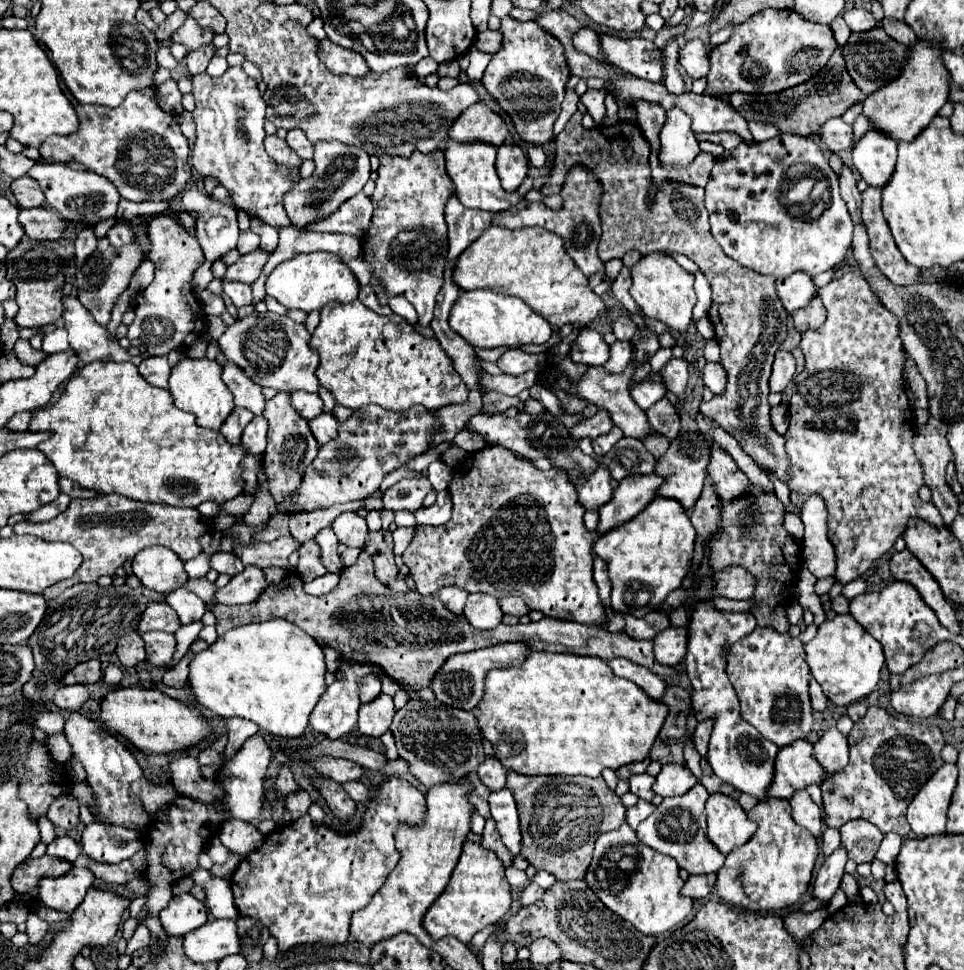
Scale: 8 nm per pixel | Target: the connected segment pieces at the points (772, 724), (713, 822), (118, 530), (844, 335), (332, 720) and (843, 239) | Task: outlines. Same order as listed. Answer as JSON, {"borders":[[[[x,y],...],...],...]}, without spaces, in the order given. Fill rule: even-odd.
{"borders":[[[[757,626],[749,636],[731,646],[727,656],[727,674],[741,702],[741,716],[767,740],[785,748],[811,732],[813,710],[807,686],[811,672],[805,664],[803,642],[799,638]]],[[[711,794],[705,810],[709,826],[707,836],[723,854],[745,844],[757,830],[757,824],[747,818],[745,810],[733,796]]],[[[99,494],[91,500],[75,498],[71,500],[65,512],[61,512],[57,518],[49,522],[35,524],[35,522],[23,520],[15,524],[13,528],[15,528],[15,534],[33,534],[33,536],[39,536],[41,540],[69,542],[83,556],[83,566],[77,568],[73,578],[49,586],[43,592],[45,600],[57,598],[65,588],[77,582],[95,582],[103,574],[113,576],[115,570],[123,566],[127,558],[133,558],[139,550],[153,544],[171,548],[181,560],[191,560],[201,552],[197,538],[207,532],[207,526],[201,522],[201,514],[195,508],[177,508],[169,504],[145,504],[119,494],[107,494],[107,496]]],[[[857,272],[839,274],[833,282],[819,288],[817,294],[827,308],[827,322],[817,330],[801,334],[799,348],[805,354],[805,372],[793,380],[795,386],[789,402],[791,422],[785,434],[785,452],[789,454],[787,486],[791,490],[791,504],[799,510],[811,494],[825,500],[829,512],[827,532],[837,554],[835,578],[847,584],[863,576],[877,558],[893,548],[909,518],[927,520],[937,526],[943,526],[943,520],[931,502],[921,502],[917,496],[917,490],[925,484],[925,474],[913,452],[913,412],[903,382],[907,352],[899,338],[897,316],[873,296],[869,282]],[[823,370],[841,374],[817,374]]],[[[341,660],[341,672],[345,672],[345,678],[343,680],[335,680],[331,686],[327,686],[325,694],[321,696],[319,704],[315,706],[313,710],[313,716],[309,720],[311,728],[313,730],[319,730],[321,734],[325,734],[327,738],[331,740],[337,740],[337,738],[347,738],[355,724],[357,724],[357,712],[359,712],[359,678],[365,678],[365,676],[377,676],[377,678],[385,678],[385,674],[381,672],[381,668],[373,666],[373,664],[351,664],[349,660]]],[[[779,134],[771,140],[753,142],[753,144],[739,144],[731,152],[723,152],[713,166],[709,184],[705,186],[705,208],[709,212],[711,222],[711,234],[723,248],[723,252],[733,258],[735,262],[743,264],[745,268],[751,268],[761,274],[769,274],[775,278],[791,276],[797,270],[807,270],[811,276],[817,276],[829,268],[833,268],[851,248],[853,242],[853,222],[847,212],[847,204],[839,194],[839,178],[831,170],[823,150],[817,146],[817,142],[811,136],[789,136]],[[795,162],[807,162],[815,168],[821,168],[821,172],[827,176],[831,184],[831,204],[829,208],[817,218],[817,220],[799,220],[791,218],[789,212],[781,204],[781,182],[785,178],[785,172]]]]}

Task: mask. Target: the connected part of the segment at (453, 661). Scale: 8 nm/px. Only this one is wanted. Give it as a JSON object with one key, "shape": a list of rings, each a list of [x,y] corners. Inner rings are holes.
{"shape":[[[509,642],[509,644],[495,644],[489,648],[465,652],[465,654],[455,654],[445,662],[445,666],[439,668],[439,672],[435,674],[435,678],[431,682],[431,690],[435,692],[435,698],[439,702],[443,702],[445,706],[453,706],[453,708],[461,708],[461,710],[473,710],[481,702],[481,696],[485,692],[483,690],[485,688],[485,674],[491,668],[521,666],[531,652],[533,652],[533,648],[529,648],[529,644]]]}

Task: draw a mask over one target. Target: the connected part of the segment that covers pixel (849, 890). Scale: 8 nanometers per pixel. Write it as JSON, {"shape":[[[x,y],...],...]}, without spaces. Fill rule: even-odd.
{"shape":[[[843,874],[843,880],[841,880],[841,886],[839,886],[839,888],[847,894],[847,898],[849,898],[849,900],[859,892],[857,880],[855,880],[853,876],[849,876],[849,874]]]}

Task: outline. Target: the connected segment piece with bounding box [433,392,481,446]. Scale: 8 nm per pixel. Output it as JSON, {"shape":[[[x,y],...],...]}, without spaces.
{"shape":[[[469,392],[469,402],[465,404],[439,408],[437,412],[433,412],[433,416],[437,416],[437,424],[443,422],[441,432],[433,432],[433,446],[451,442],[455,434],[463,430],[467,420],[479,412],[481,412],[481,392]]]}

